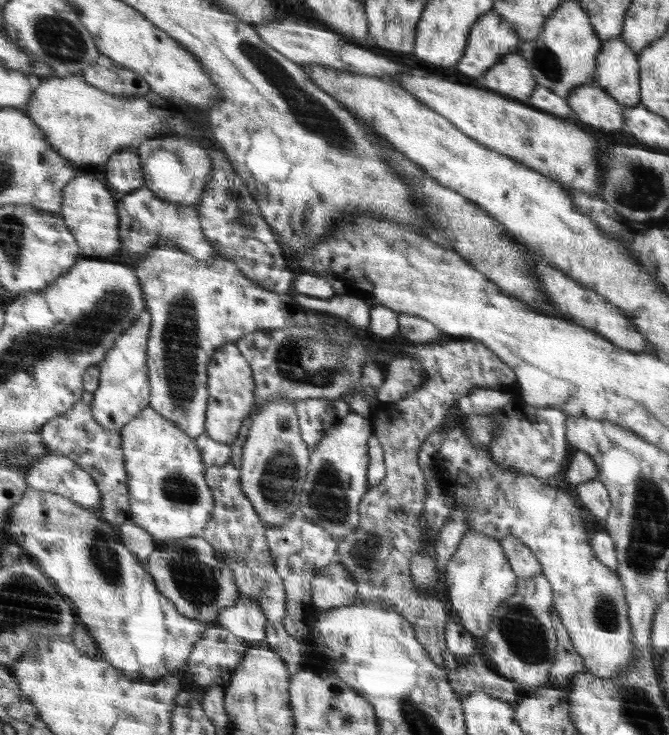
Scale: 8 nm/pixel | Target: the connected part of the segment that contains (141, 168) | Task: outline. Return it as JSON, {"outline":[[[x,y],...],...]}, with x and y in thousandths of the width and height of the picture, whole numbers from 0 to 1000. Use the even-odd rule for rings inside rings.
{"outline":[[[187,201],[164,216],[160,227],[161,249],[182,267],[221,253],[221,235],[205,201]]]}

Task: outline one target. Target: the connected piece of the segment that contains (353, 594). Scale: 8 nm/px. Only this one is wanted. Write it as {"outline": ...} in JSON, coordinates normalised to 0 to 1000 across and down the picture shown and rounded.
{"outline":[[[499,756],[496,765],[469,785],[463,797],[472,833],[523,824],[534,815],[534,790],[504,762],[504,756]]]}

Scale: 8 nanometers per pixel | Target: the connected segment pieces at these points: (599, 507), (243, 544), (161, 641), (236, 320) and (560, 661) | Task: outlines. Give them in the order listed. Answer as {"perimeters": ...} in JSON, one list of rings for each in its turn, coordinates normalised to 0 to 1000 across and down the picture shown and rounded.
{"perimeters":[[[[888,652],[858,661],[858,668],[862,669],[864,680],[868,682],[868,688],[876,691],[882,705],[894,706],[894,716],[904,717],[910,693],[915,690],[915,678],[904,659]]],[[[375,565],[365,571],[357,592],[341,607],[344,622],[335,634],[308,638],[308,653],[314,653],[314,664],[320,664],[320,675],[326,675],[326,691],[320,691],[320,706],[314,707],[314,718],[302,722],[302,732],[312,736],[323,759],[335,771],[341,770],[353,785],[359,814],[386,818],[389,829],[398,837],[398,873],[401,879],[430,905],[433,920],[445,916],[457,906],[450,895],[450,872],[430,863],[422,841],[428,835],[428,804],[422,786],[413,778],[399,737],[395,712],[386,703],[374,680],[365,673],[360,663],[359,638],[362,637],[362,612],[377,576]]],[[[45,667],[25,690],[16,694],[9,720],[42,750],[43,756],[57,761],[69,781],[90,795],[93,805],[99,805],[114,819],[120,827],[120,841],[135,852],[135,860],[143,865],[152,882],[148,886],[158,899],[188,913],[205,927],[241,924],[281,902],[288,882],[314,850],[265,831],[259,818],[236,800],[235,789],[223,777],[220,766],[185,740],[178,716],[158,709],[105,676]]],[[[242,327],[230,340],[224,340],[209,356],[202,356],[209,384],[218,392],[217,404],[229,430],[227,456],[223,465],[223,512],[229,525],[226,552],[250,571],[257,571],[290,599],[305,592],[306,565],[312,544],[309,533],[309,501],[320,478],[338,467],[350,467],[380,450],[392,448],[425,448],[433,442],[463,439],[462,427],[448,416],[436,416],[433,400],[416,400],[393,393],[366,376],[354,356],[330,344],[317,354],[294,354],[281,343]]],[[[828,824],[822,826],[822,841],[831,860],[830,895],[822,907],[821,931],[834,936],[845,936],[861,916],[876,916],[873,898],[858,883],[852,864],[839,848],[837,837]]]]}

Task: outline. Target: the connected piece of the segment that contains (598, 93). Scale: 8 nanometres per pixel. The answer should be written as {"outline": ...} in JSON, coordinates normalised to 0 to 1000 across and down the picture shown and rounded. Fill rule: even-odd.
{"outline":[[[873,114],[849,129],[852,147],[858,147],[864,163],[894,182],[921,180],[934,169],[934,146],[894,114]]]}

